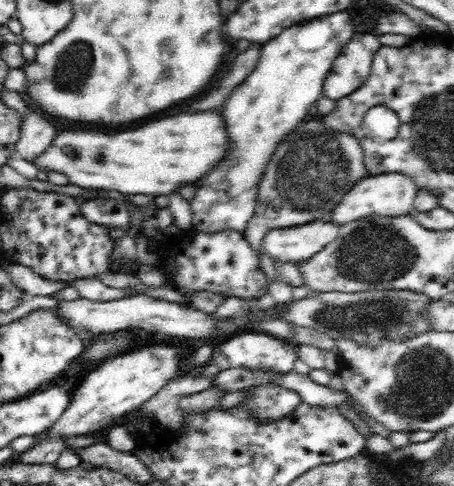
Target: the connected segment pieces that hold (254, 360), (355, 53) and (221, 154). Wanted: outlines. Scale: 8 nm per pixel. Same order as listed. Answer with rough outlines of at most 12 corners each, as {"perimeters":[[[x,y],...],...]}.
{"perimeters":[[[264,332],[223,340],[232,367],[294,371],[297,345]],[[355,33],[333,60],[323,94],[337,101],[370,77],[378,34]],[[216,110],[60,129],[37,168],[169,196],[232,150]]]}

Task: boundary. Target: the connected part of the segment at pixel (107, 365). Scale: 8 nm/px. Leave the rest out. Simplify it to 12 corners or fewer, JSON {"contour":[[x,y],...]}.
{"contour":[[180,346],[131,347],[74,389],[43,442],[14,460],[54,465],[66,434],[105,432],[180,372]]}

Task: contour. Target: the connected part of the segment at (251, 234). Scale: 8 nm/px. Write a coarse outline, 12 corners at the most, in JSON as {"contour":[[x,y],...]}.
{"contour":[[312,119],[274,150],[242,232],[332,212],[369,176],[361,140]]}

